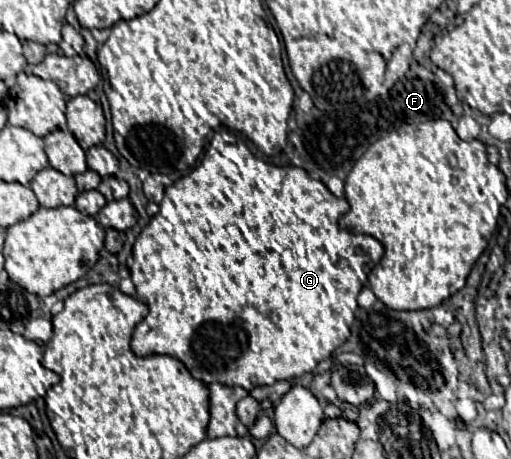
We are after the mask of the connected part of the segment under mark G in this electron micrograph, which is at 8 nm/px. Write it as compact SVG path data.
M215 132L202 162L188 176L180 178L178 182L166 188L164 200L160 204L160 212L150 220L150 224L136 238L132 248L134 262L130 266L130 274L132 274L130 278L136 286L136 298L144 302L150 310L148 316L134 328L132 334L132 350L136 356L166 354L178 358L190 370L190 374L204 384L220 382L224 386L240 386L250 392L256 386L272 386L278 380L290 380L312 372L318 362L328 360L332 352L350 338L348 325L351 325L355 319L358 292L367 284L367 271L380 262L384 247L372 236L341 230L338 226L338 218L348 212L348 202L344 198L336 198L320 180L310 178L304 168L296 168L296 166L278 168L258 160L250 150L246 154L246 150L248 147L243 141L227 144L220 133Z

